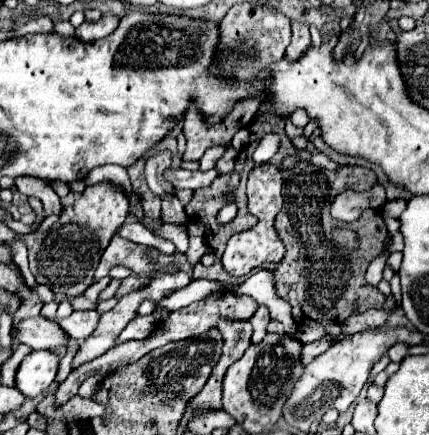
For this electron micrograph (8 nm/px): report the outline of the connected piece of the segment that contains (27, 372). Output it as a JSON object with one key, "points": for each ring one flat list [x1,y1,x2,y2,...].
{"points":[[43,350,43,352,31,352,17,370,17,390,33,398,35,394,43,394,43,390,49,388,49,384,55,380,59,370,59,356]]}

